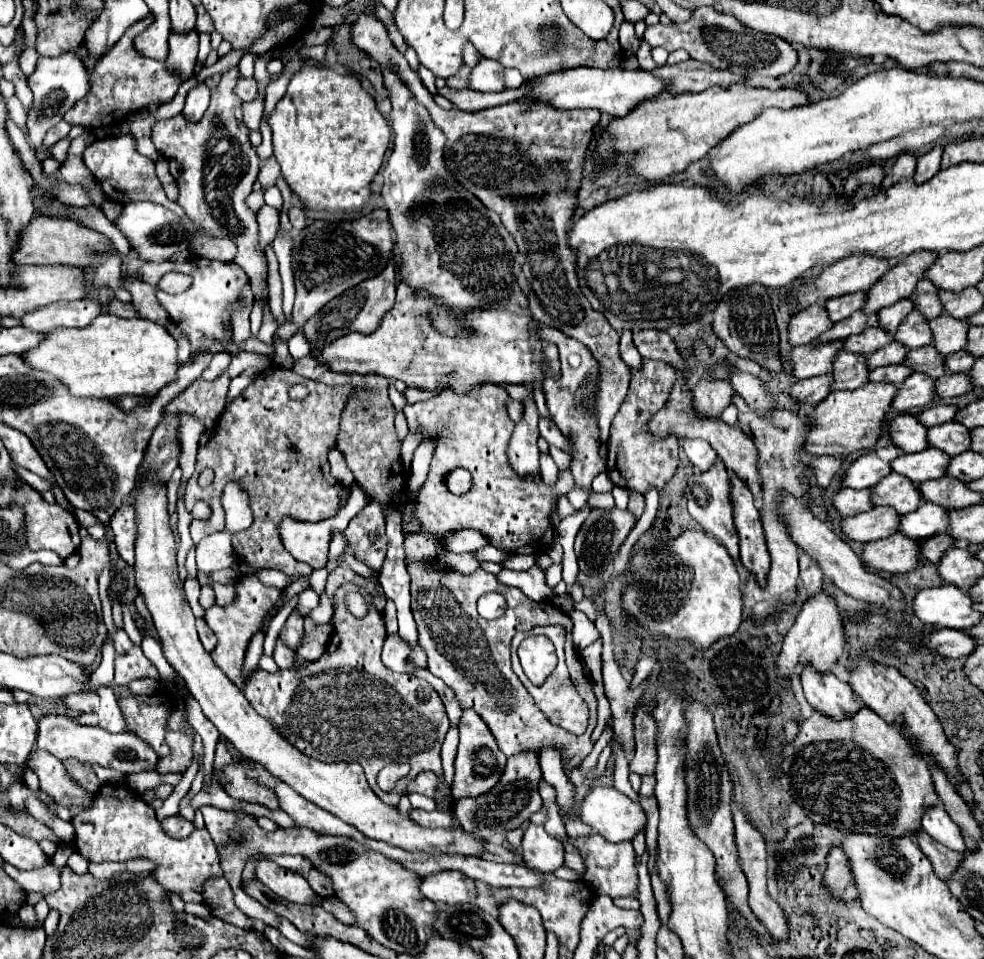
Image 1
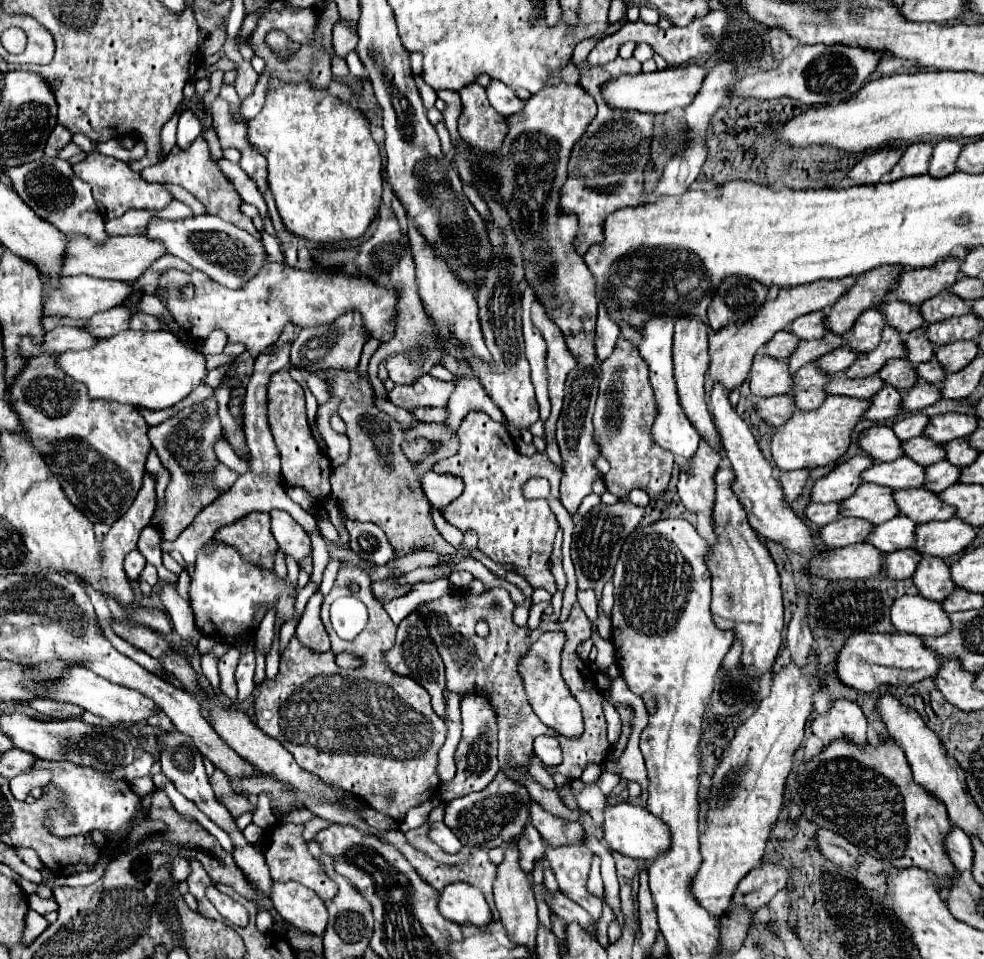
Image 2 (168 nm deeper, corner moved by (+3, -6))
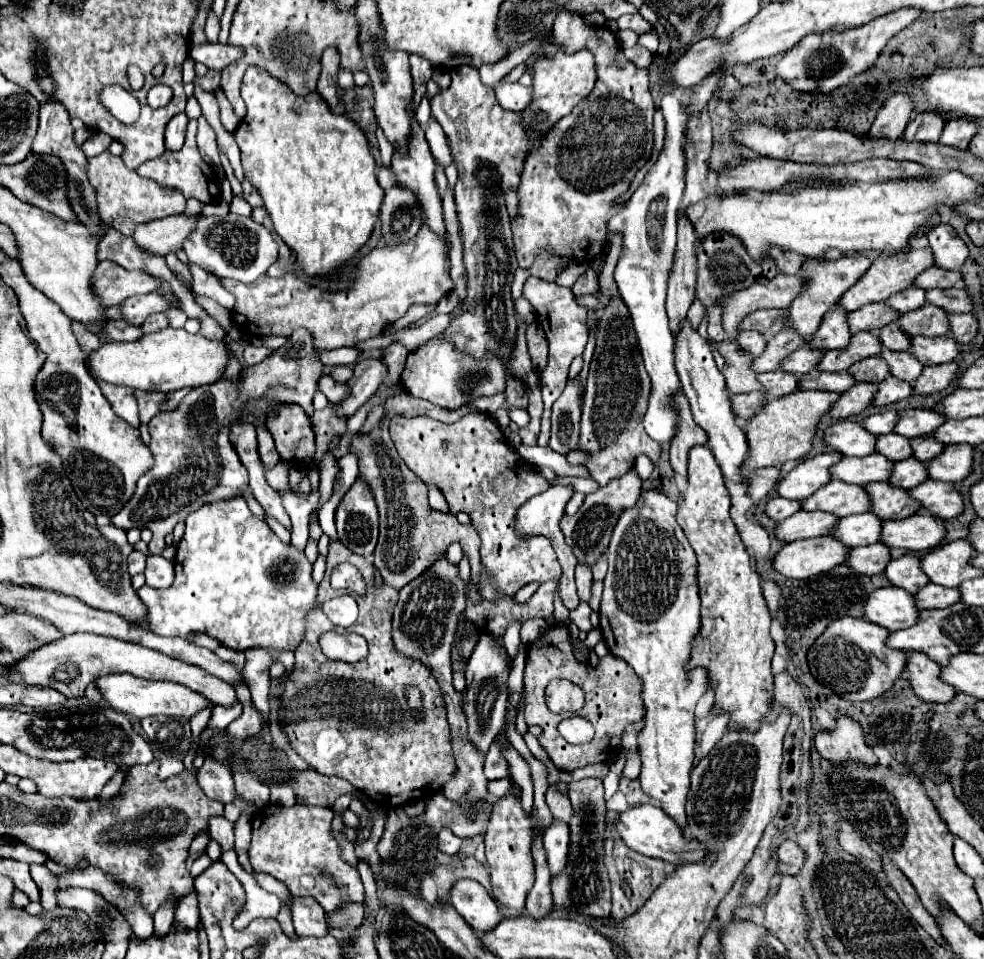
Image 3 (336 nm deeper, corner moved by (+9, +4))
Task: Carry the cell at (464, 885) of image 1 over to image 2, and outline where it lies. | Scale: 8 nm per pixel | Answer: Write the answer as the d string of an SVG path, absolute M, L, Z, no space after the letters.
M470 883L446 885L440 893L438 907L446 919L458 925L486 927L492 921L490 907L482 891Z

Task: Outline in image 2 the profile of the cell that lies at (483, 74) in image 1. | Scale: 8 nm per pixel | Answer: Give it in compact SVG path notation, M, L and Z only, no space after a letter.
M492 81L486 89L488 93L488 101L490 105L504 117L508 115L516 115L524 109L524 101L510 89L506 87L504 83L498 83L498 81Z

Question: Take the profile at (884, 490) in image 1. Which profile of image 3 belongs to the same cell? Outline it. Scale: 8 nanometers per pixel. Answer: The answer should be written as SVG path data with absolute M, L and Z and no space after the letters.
M834 479L802 501L802 509L806 511L826 511L838 517L866 513L870 511L870 505L872 503L868 501L868 491L864 485L848 485L846 481Z

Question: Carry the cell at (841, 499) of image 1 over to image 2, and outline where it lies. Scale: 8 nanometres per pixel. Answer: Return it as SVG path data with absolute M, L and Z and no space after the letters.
M808 503L804 513L808 521L816 525L826 525L838 519L838 503Z

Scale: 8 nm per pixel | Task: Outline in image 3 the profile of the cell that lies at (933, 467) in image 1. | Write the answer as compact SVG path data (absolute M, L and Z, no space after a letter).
M872 453L866 457L844 457L840 463L832 465L830 473L834 479L842 479L854 485L868 485L872 481L888 481L888 473L892 473L892 463L888 457L880 457L880 453Z

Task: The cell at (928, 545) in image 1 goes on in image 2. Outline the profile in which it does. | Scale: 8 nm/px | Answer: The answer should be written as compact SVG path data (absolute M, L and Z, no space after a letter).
M904 549L904 551L894 551L890 555L882 557L882 571L886 573L888 579L908 579L914 573L914 567L918 565L918 551L914 549Z

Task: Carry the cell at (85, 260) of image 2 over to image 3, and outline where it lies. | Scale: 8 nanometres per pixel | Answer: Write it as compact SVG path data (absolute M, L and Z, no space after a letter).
M196 215L164 217L160 221L150 221L148 225L136 225L136 233L132 237L142 249L148 249L156 255L168 255L182 249L182 243L194 229L196 219Z

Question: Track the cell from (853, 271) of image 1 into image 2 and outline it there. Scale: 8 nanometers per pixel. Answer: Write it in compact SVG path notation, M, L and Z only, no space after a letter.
M856 277L840 279L840 281L814 281L808 285L798 287L784 287L780 289L776 299L768 299L762 303L762 307L744 323L728 323L720 331L714 331L708 335L710 341L710 369L706 375L706 387L718 379L720 383L726 383L726 389L732 391L734 387L740 387L742 381L748 377L748 371L752 367L752 357L756 349L760 349L768 339L776 333L786 329L796 317L812 313L812 311L824 311L826 307L832 307L844 291L848 291L854 285Z

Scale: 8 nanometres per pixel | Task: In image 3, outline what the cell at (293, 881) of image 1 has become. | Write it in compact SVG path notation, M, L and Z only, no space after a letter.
M292 897L288 901L288 909L300 937L324 937L328 935L326 913L320 909L320 903L312 901L312 897Z

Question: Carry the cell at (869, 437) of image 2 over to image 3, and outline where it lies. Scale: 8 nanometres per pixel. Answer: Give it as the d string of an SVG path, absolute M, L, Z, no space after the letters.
M840 421L828 427L824 441L844 457L866 457L876 451L876 435L866 433L858 421Z

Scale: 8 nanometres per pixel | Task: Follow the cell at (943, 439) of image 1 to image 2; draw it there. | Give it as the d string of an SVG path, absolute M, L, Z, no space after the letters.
M922 437L908 439L906 443L902 443L902 449L904 449L906 457L914 459L922 467L928 467L930 463L942 461L942 445L930 443L930 439L922 439Z

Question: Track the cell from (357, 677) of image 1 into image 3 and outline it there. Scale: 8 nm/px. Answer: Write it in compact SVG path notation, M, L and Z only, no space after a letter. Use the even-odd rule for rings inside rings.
M340 541L330 543L328 559L326 559L326 575L320 583L320 599L332 599L336 596L350 593L360 607L360 619L346 629L346 633L358 633L368 641L368 657L356 665L342 663L342 661L332 661L328 659L318 645L320 633L326 631L338 631L328 617L322 617L322 609L316 607L312 613L308 613L306 619L306 631L304 631L304 641L296 647L294 657L294 669L284 675L282 681L282 695L280 695L280 705L278 705L278 725L284 731L284 735L290 741L290 747L318 773L322 775L336 775L340 779L346 779L352 783L358 791L362 791L366 797L370 797L376 805L384 809L394 809L402 807L408 801L414 799L428 799L432 793L438 793L438 789L450 779L450 775L456 769L454 757L452 757L452 747L450 747L450 727L446 721L446 709L444 701L440 699L438 693L438 683L432 677L430 669L426 669L420 661L402 657L396 653L392 637L390 637L390 621L392 621L392 611L398 601L398 591L382 585L380 589L372 589L370 581L374 577L374 565L370 559L354 555L348 547L344 547ZM338 563L352 563L358 567L362 577L366 579L366 593L358 595L354 591L343 591L330 587L330 573ZM408 687L418 687L422 693L422 709L414 711L408 705L406 689Z

